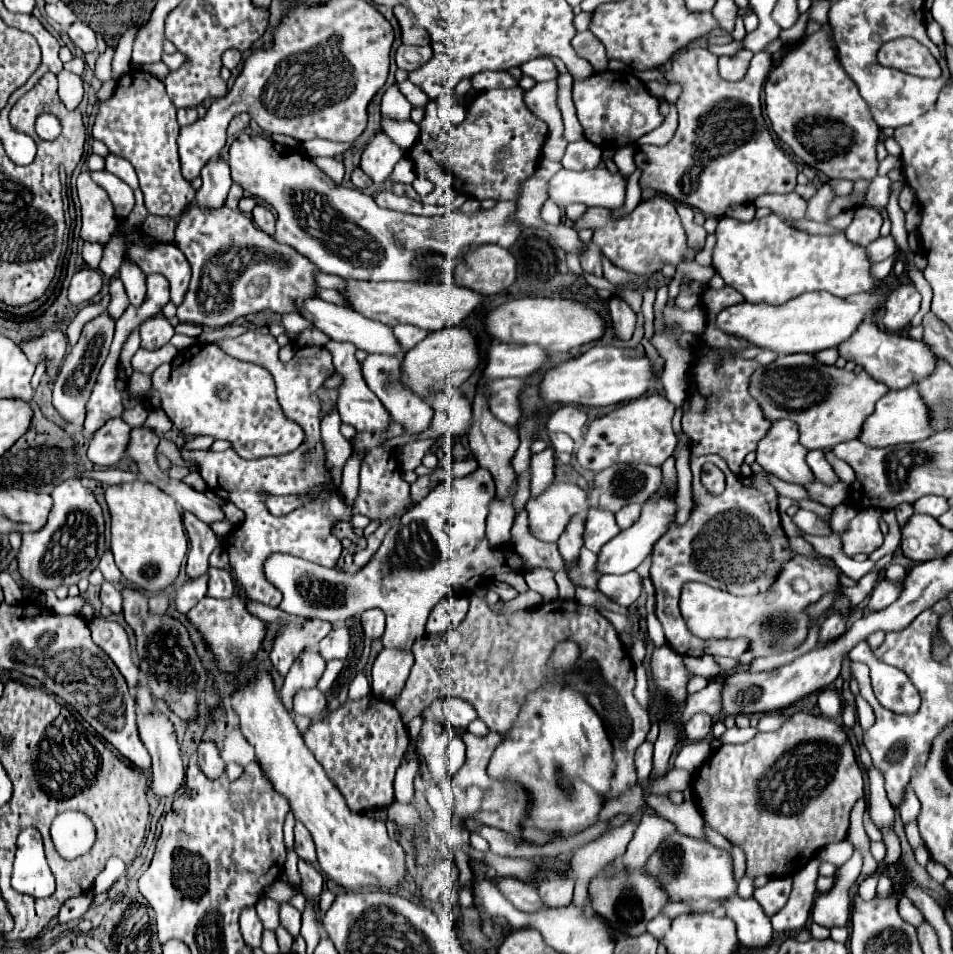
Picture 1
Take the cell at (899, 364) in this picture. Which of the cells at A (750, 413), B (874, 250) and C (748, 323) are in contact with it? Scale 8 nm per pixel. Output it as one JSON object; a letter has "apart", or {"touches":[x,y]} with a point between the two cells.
{"A":"apart","B":"apart","C":{"touches":[852,333]}}

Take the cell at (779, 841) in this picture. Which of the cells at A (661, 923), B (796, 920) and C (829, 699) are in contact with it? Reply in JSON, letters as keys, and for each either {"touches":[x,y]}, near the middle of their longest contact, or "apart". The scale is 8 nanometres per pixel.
{"A":"apart","B":{"touches":[803,866]},"C":{"touches":[829,717]}}

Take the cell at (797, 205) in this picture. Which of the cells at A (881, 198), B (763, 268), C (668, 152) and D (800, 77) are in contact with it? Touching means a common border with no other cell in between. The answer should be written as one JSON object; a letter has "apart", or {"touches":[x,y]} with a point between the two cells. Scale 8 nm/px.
{"A":"apart","B":{"touches":[781,217]},"C":{"touches":[771,192]},"D":"apart"}

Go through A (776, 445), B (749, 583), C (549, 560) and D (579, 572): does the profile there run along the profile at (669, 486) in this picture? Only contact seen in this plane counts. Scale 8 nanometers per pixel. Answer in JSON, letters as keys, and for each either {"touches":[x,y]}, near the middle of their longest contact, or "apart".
{"A":"apart","B":{"touches":[660,537]},"C":"apart","D":{"touches":[594,566]}}

